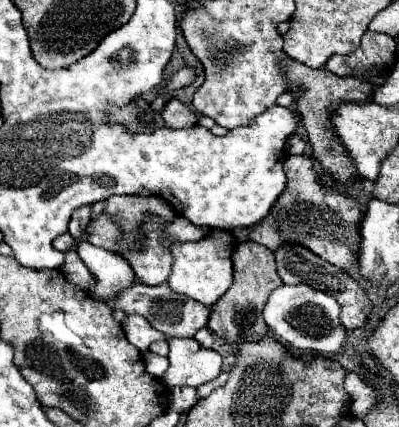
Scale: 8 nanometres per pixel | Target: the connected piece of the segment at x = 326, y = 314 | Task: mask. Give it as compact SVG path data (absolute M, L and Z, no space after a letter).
M306 284L296 286L278 286L272 290L264 306L266 326L288 346L298 350L312 350L318 354L336 354L346 342L346 328L340 322L340 304L326 292L314 290Z

